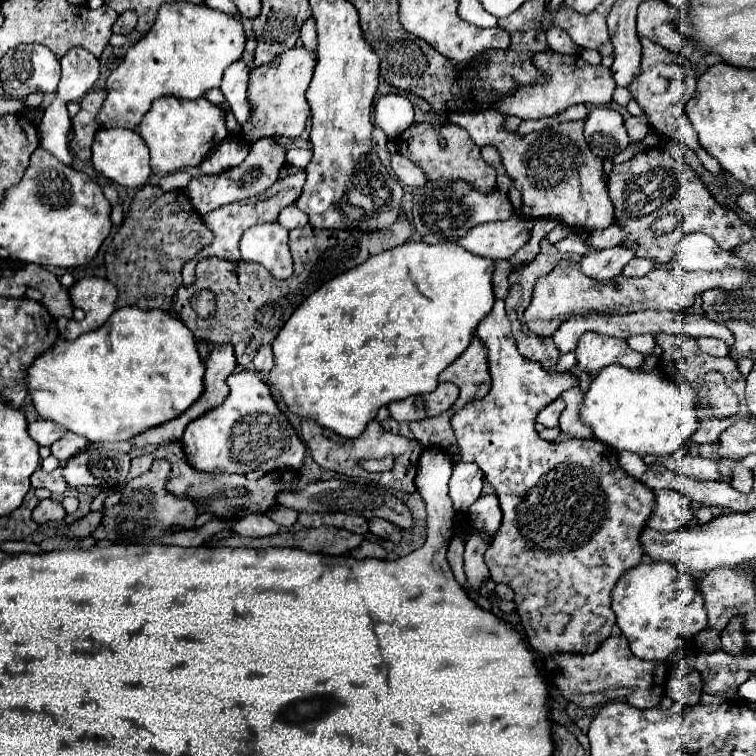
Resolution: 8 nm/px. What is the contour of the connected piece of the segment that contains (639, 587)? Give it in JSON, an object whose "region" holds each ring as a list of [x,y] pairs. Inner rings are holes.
{"region":[[[641,563],[629,569],[611,591],[611,609],[633,655],[645,661],[665,661],[675,649],[707,627],[703,595],[697,583],[679,573],[673,563]]]}

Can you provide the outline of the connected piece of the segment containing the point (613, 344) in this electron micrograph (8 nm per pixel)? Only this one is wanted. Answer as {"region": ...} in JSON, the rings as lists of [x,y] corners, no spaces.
{"region":[[[593,331],[581,335],[575,355],[577,355],[577,367],[587,373],[601,371],[603,367],[613,363],[637,369],[645,359],[645,355],[637,351],[633,353],[633,349],[629,349],[629,345],[623,339],[607,337]]]}

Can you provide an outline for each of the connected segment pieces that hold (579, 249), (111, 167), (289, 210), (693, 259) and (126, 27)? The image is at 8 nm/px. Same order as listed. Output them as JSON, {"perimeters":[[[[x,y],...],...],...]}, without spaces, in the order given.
{"perimeters":[[[[569,235],[565,237],[563,241],[557,243],[557,249],[561,249],[563,253],[579,253],[579,255],[585,255],[589,253],[589,243],[585,243],[579,235]]],[[[117,127],[99,129],[93,141],[93,159],[91,159],[93,169],[115,185],[123,185],[123,187],[143,185],[151,173],[149,149],[143,143],[145,141],[141,139],[141,135],[131,129],[117,129]]],[[[289,205],[279,213],[279,225],[283,225],[289,231],[297,229],[297,227],[303,227],[307,223],[309,223],[309,217],[303,211],[299,211],[295,205]]],[[[685,235],[675,247],[675,257],[687,271],[721,271],[727,265],[735,269],[753,269],[753,263],[723,251],[709,235]]],[[[125,11],[119,15],[119,21],[113,25],[113,33],[117,35],[129,35],[137,25],[137,15],[133,11]]]]}

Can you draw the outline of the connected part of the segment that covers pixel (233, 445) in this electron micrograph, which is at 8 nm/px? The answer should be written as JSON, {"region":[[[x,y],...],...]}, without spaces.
{"region":[[[239,371],[233,373],[229,379],[229,397],[223,401],[221,407],[209,411],[205,417],[193,421],[187,425],[183,433],[183,449],[187,455],[187,461],[193,469],[205,471],[205,473],[241,473],[247,475],[249,471],[275,471],[275,469],[291,469],[295,473],[301,473],[303,457],[305,457],[305,445],[301,443],[297,431],[289,423],[289,419],[279,411],[269,385],[259,377],[257,371]]]}

